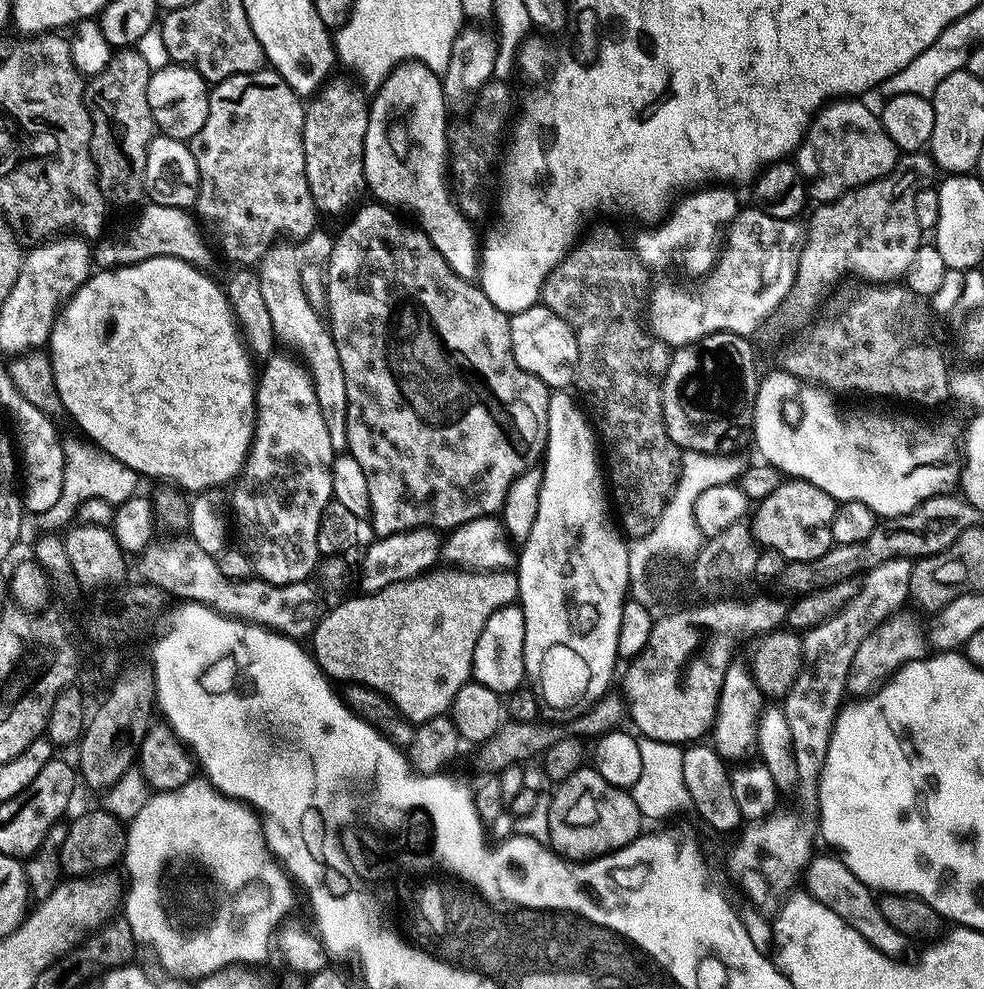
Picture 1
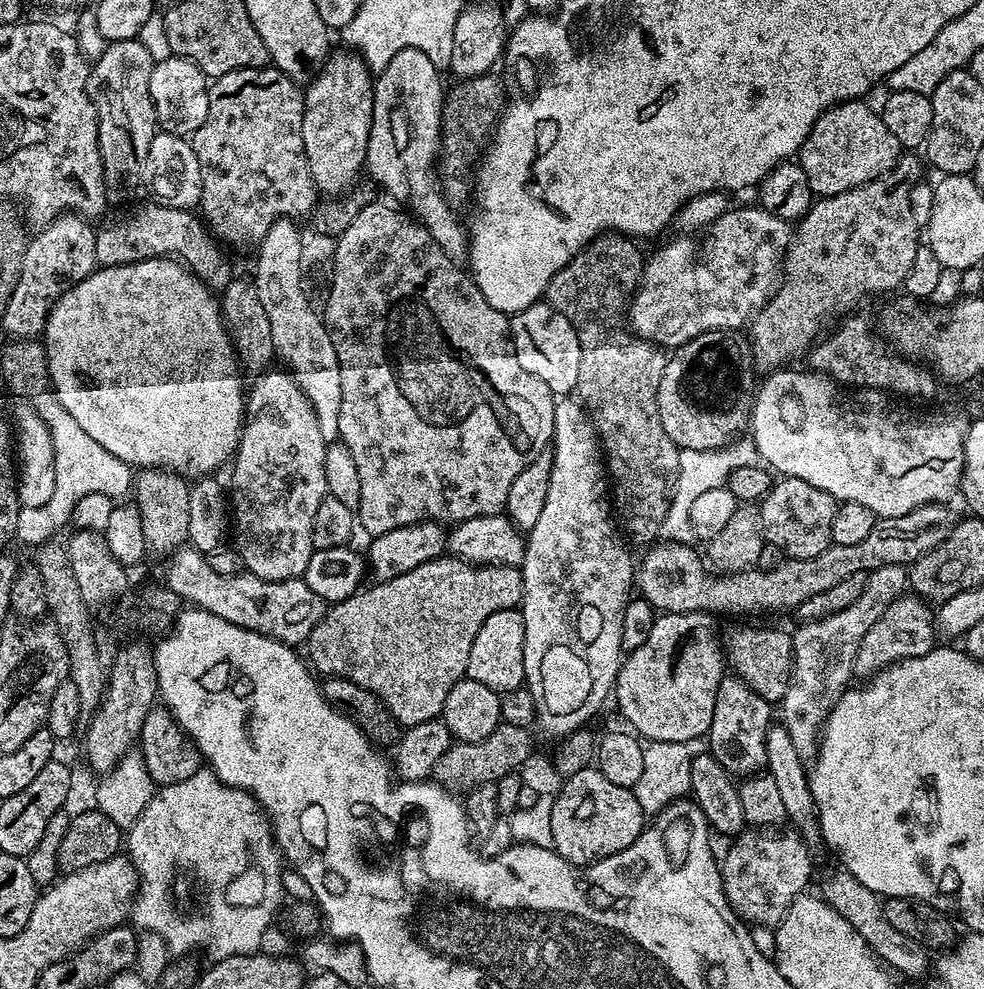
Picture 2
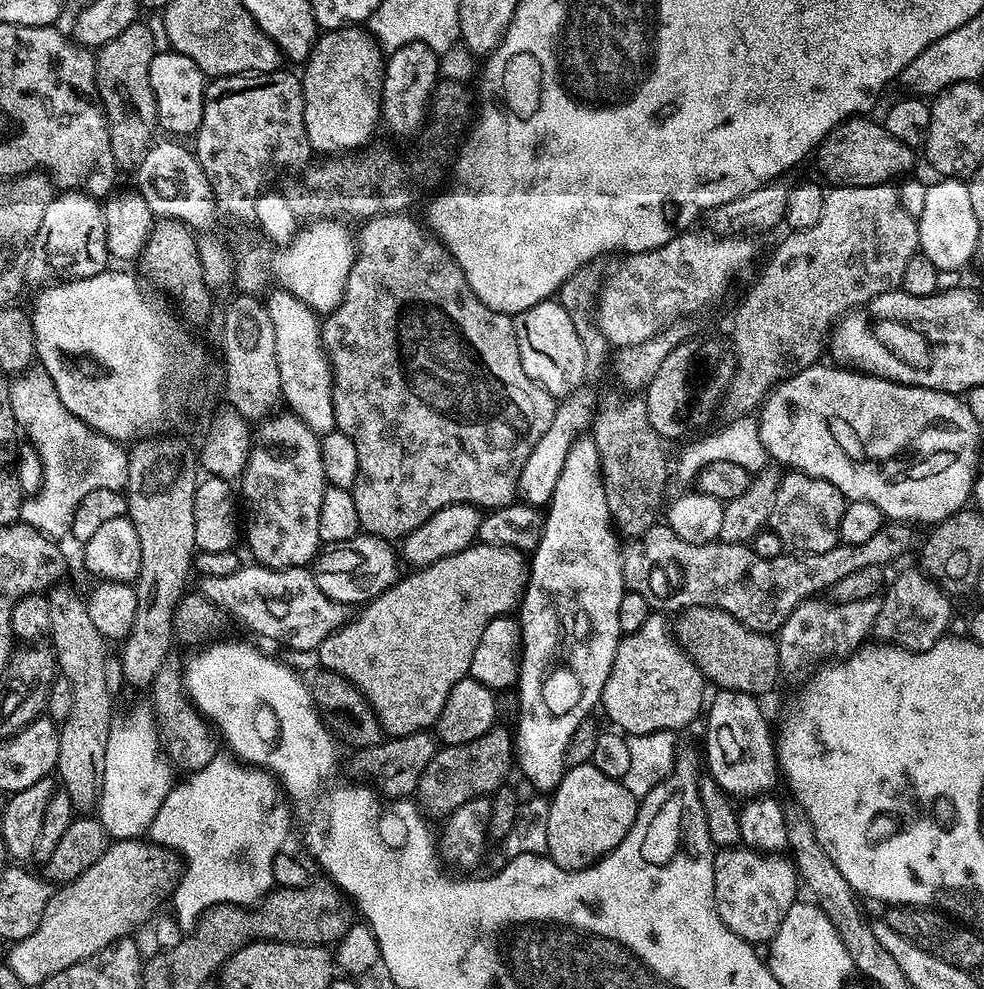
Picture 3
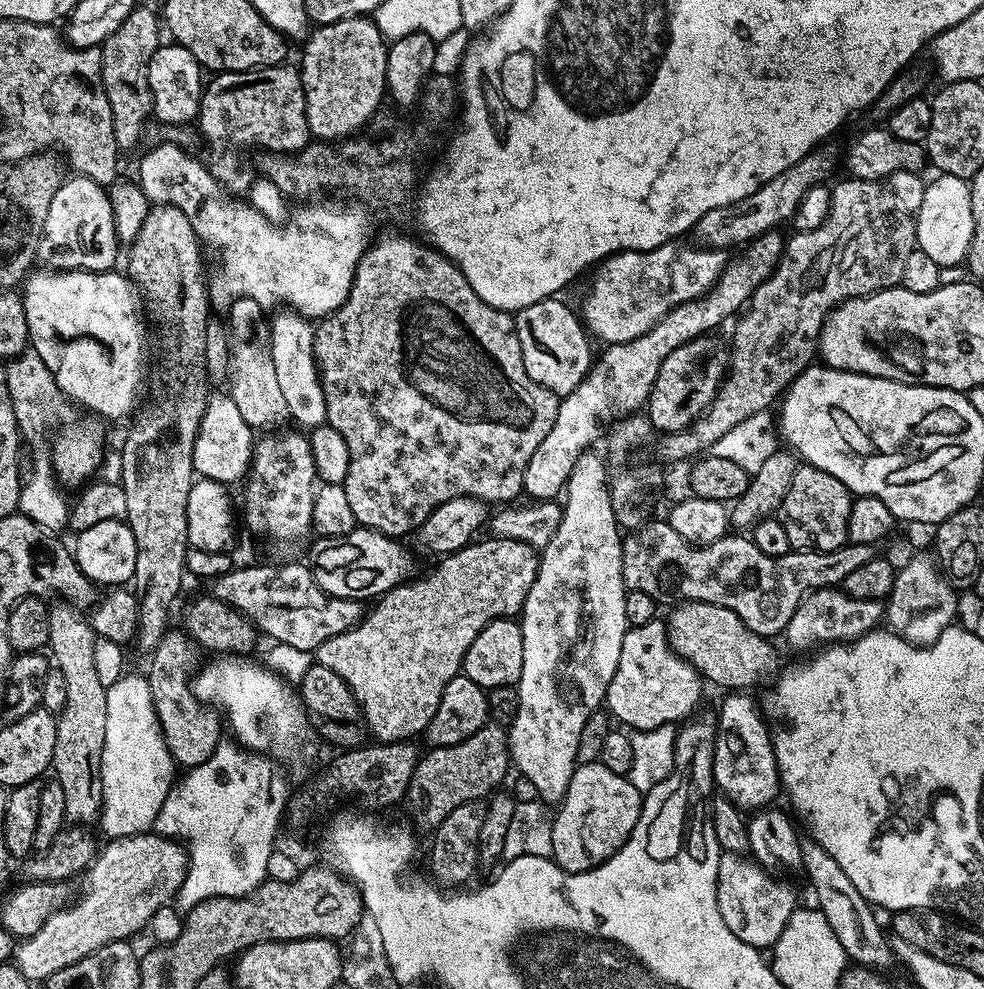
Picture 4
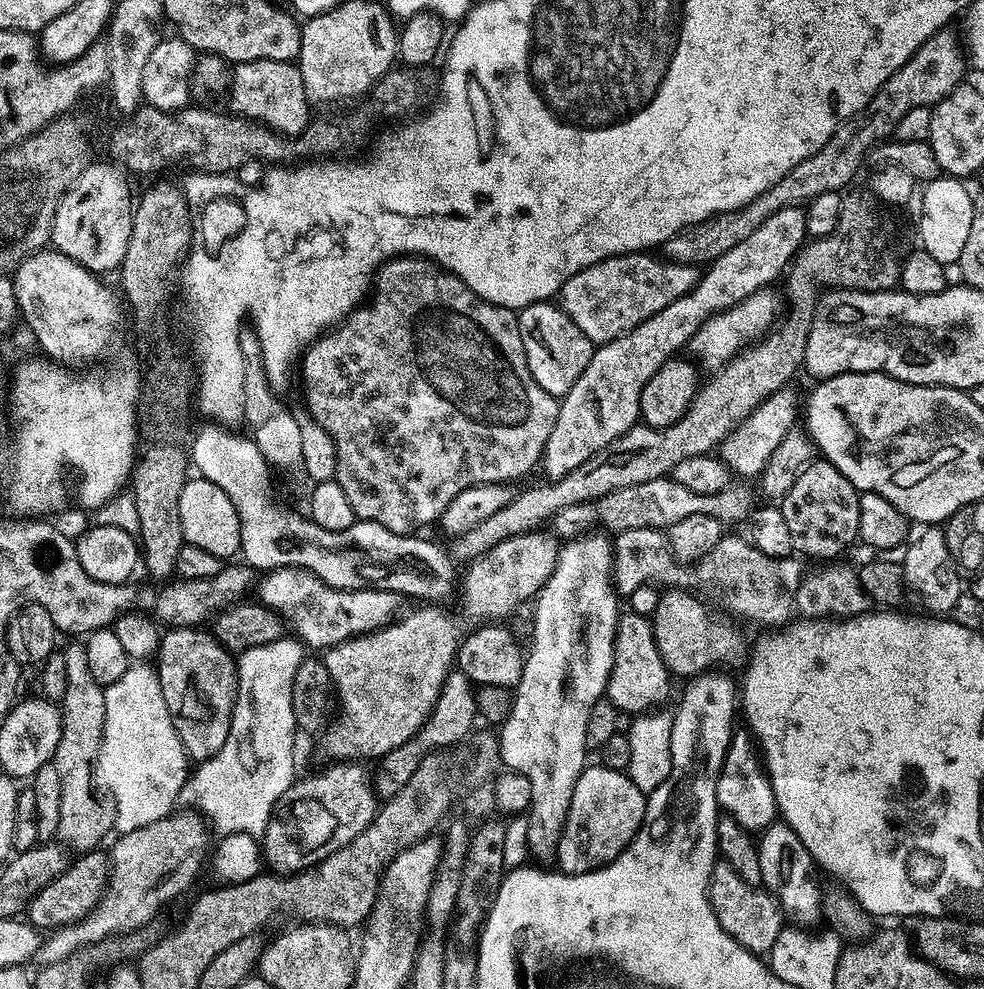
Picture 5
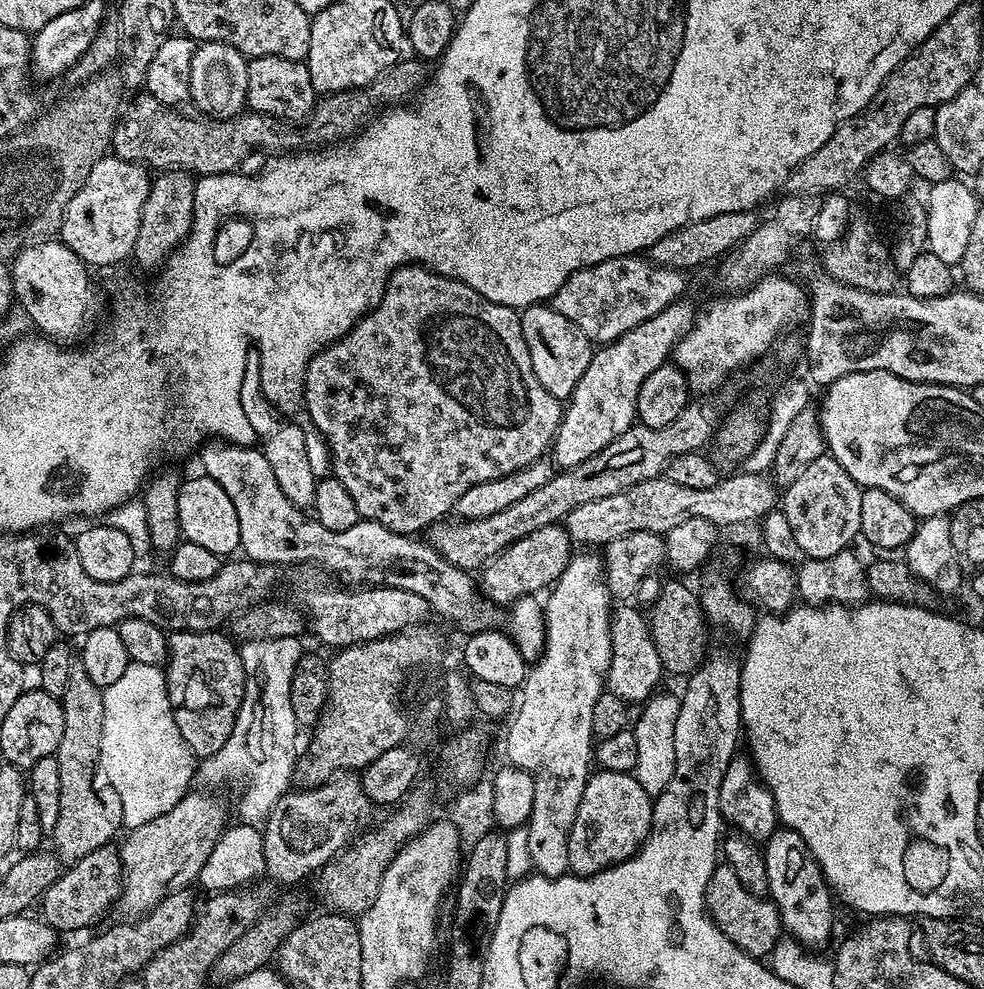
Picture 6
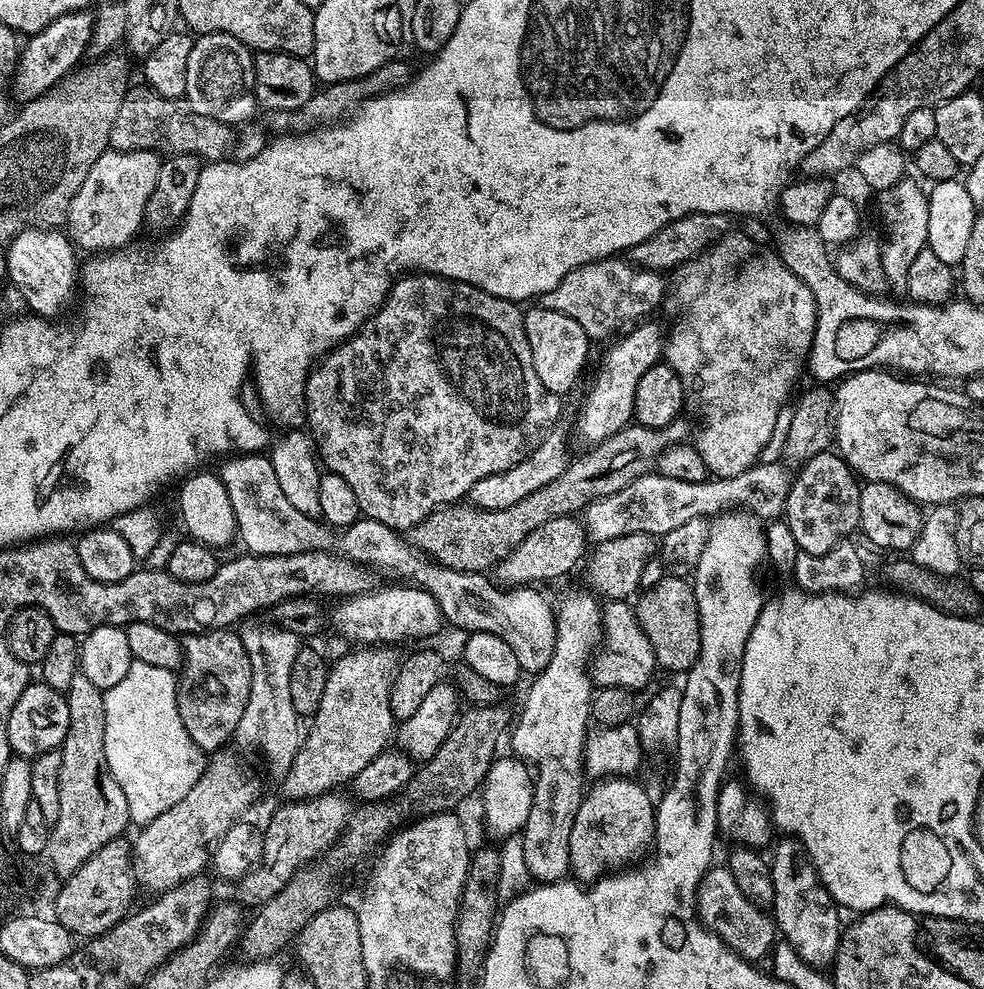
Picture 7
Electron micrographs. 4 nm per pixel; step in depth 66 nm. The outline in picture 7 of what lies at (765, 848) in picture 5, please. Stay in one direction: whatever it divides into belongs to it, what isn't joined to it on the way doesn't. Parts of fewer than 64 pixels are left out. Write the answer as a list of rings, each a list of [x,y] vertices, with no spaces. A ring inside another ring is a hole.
[[[784,838],[780,845],[775,845],[776,853],[770,856],[770,867],[774,878],[774,902],[770,915],[777,933],[783,943],[788,944],[810,967],[819,970],[831,969],[836,961],[836,951],[840,945],[841,909],[836,899],[825,890],[816,873],[816,867],[802,851],[795,839]]]

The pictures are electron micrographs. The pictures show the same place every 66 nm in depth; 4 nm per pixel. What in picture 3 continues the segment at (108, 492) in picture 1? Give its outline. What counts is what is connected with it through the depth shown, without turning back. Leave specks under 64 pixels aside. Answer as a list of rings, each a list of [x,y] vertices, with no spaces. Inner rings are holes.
[[[38,366],[17,375],[9,388],[11,410],[17,425],[26,430],[42,462],[42,486],[37,494],[21,501],[20,520],[49,539],[62,540],[70,534],[82,498],[99,488],[123,491],[127,487],[127,449],[71,414],[63,405],[53,379],[43,368]]]

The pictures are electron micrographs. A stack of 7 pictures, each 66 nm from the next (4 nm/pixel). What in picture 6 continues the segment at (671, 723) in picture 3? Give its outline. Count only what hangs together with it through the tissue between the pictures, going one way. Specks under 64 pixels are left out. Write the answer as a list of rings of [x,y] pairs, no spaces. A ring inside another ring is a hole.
[[[617,603],[612,610],[612,621],[610,622],[612,657],[608,662],[606,688],[615,696],[621,696],[625,702],[633,702],[632,700],[644,702],[661,687],[659,684],[662,669],[645,613],[643,611],[640,613],[639,607],[631,608],[628,604],[631,603]]]

